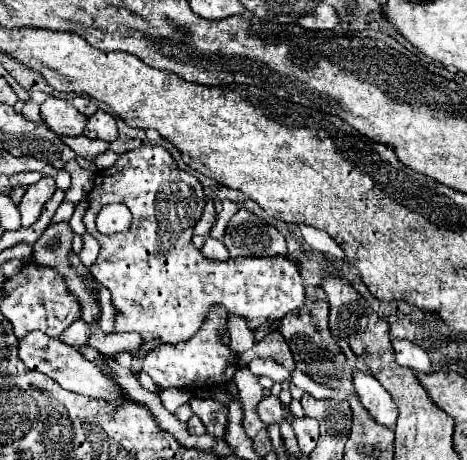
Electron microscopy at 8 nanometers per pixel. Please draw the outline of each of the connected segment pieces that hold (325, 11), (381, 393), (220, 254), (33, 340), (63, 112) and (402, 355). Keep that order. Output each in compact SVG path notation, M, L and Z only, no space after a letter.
M320 3L314 13L304 15L298 23L300 23L300 27L314 29L314 31L316 29L334 29L340 23L340 15L336 13L336 9L332 5Z
M356 371L352 375L352 383L362 405L368 409L372 419L386 427L392 427L398 417L396 405L392 397L388 397L388 391L380 385L380 381L376 381L370 373Z
M212 237L206 239L206 243L204 243L204 247L200 251L208 259L218 259L218 261L226 261L228 259L228 249L224 247L224 243L218 241L218 239L212 239Z
M32 331L26 337L22 337L18 343L18 355L28 369L40 371L40 373L52 377L60 387L64 387L68 391L90 395L90 397L104 397L110 401L118 401L118 397L120 397L120 387L110 377L106 377L92 361L84 359L78 353L78 349L62 343L60 339L48 337L42 331Z
M48 97L40 105L40 113L56 135L78 137L84 133L84 125L88 123L88 117L84 117L84 113L80 113L70 101L64 99Z
M394 339L392 345L394 345L394 351L396 351L398 365L414 369L414 371L422 371L422 373L428 373L432 369L432 361L430 361L428 353L422 347L414 345L412 341Z

